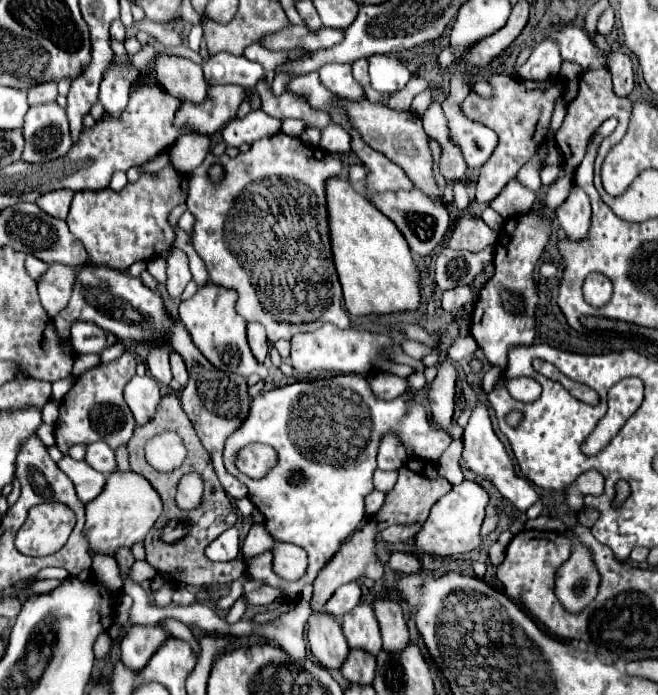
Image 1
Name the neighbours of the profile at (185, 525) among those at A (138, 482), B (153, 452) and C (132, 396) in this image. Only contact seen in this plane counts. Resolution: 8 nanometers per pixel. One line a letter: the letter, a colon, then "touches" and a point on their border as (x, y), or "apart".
A: touches (158, 495)
B: touches (157, 435)
C: touches (154, 414)

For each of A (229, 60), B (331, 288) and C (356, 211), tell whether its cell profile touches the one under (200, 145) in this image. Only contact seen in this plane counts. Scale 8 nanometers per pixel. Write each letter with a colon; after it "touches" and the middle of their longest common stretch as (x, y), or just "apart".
A: apart
B: touches (200, 164)
C: apart

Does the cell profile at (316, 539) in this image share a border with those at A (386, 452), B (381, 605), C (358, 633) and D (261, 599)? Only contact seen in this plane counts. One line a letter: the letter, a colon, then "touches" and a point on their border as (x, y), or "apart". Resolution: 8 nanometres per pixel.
A: touches (397, 442)
B: apart
C: apart
D: touches (277, 588)

